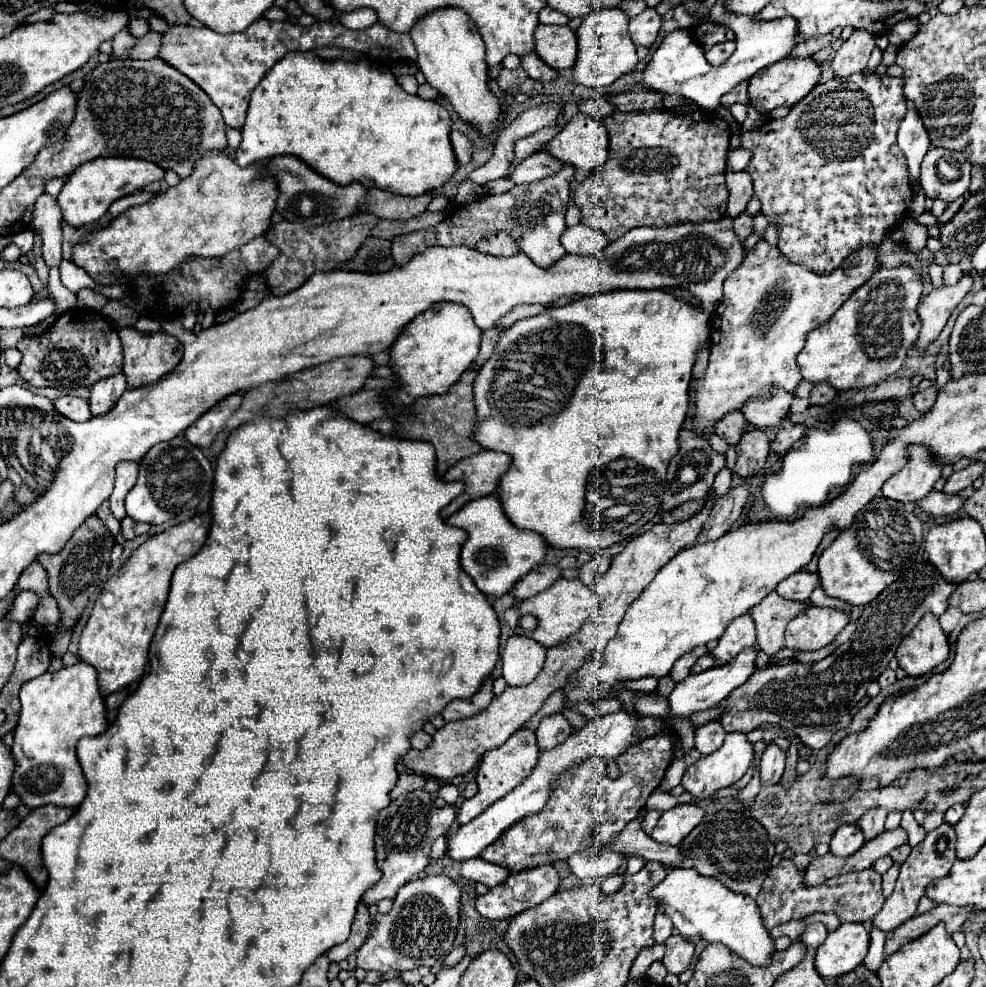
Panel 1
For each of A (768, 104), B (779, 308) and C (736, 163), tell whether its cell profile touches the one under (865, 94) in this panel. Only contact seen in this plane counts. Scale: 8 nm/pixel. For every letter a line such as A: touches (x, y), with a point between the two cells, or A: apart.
A: touches (805, 95)
B: touches (816, 272)
C: touches (750, 158)

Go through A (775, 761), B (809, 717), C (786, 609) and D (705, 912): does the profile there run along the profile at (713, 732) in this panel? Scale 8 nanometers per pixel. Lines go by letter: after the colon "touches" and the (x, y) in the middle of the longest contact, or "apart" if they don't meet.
A: apart
B: touches (722, 726)
C: apart
D: apart

